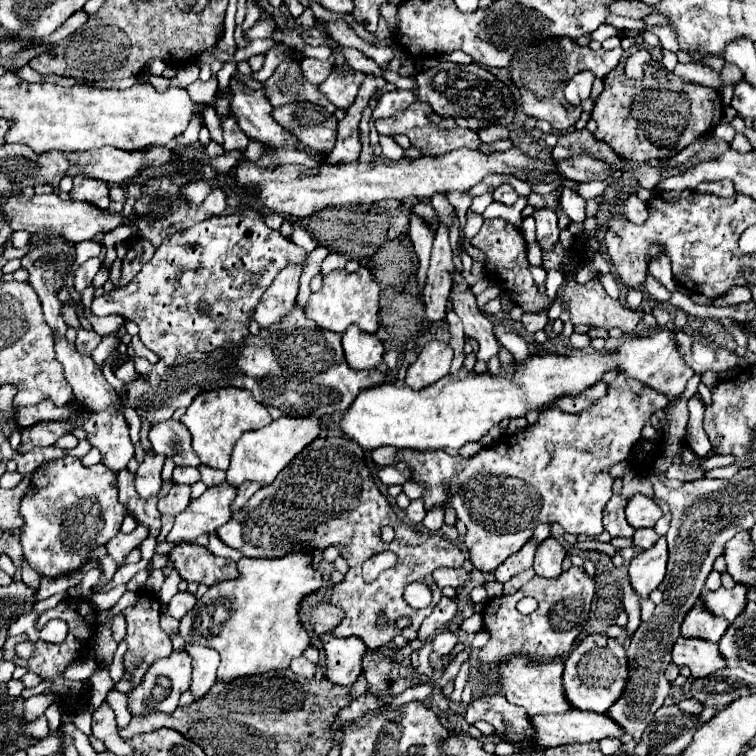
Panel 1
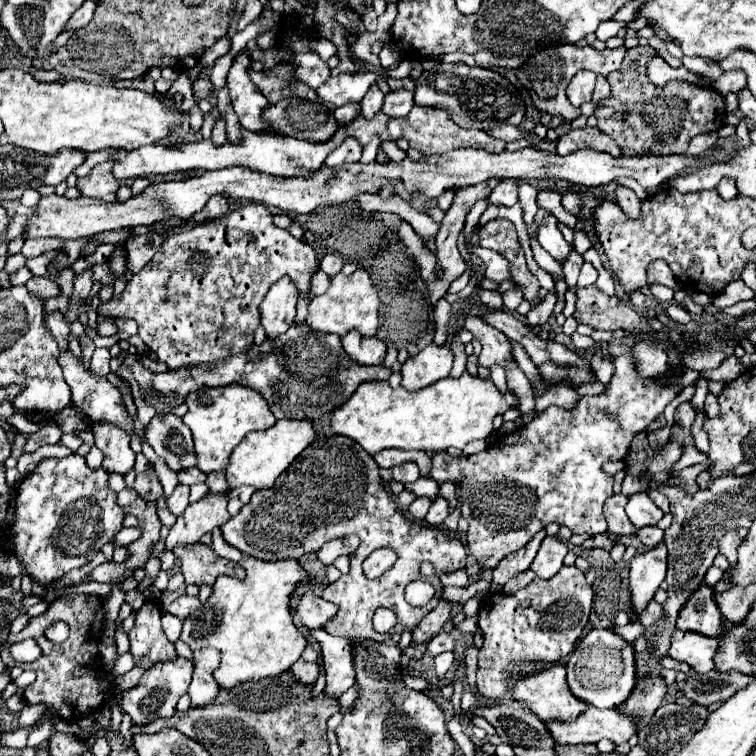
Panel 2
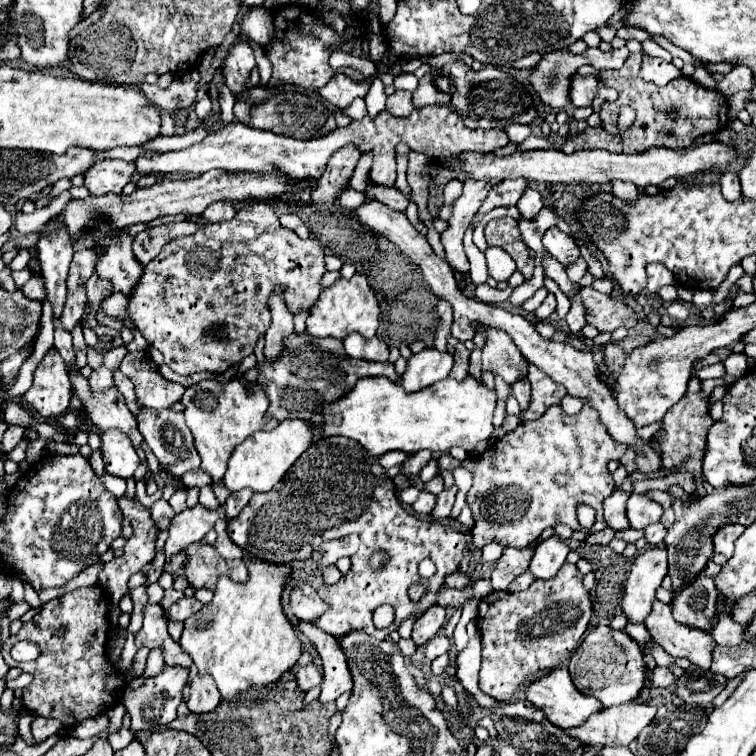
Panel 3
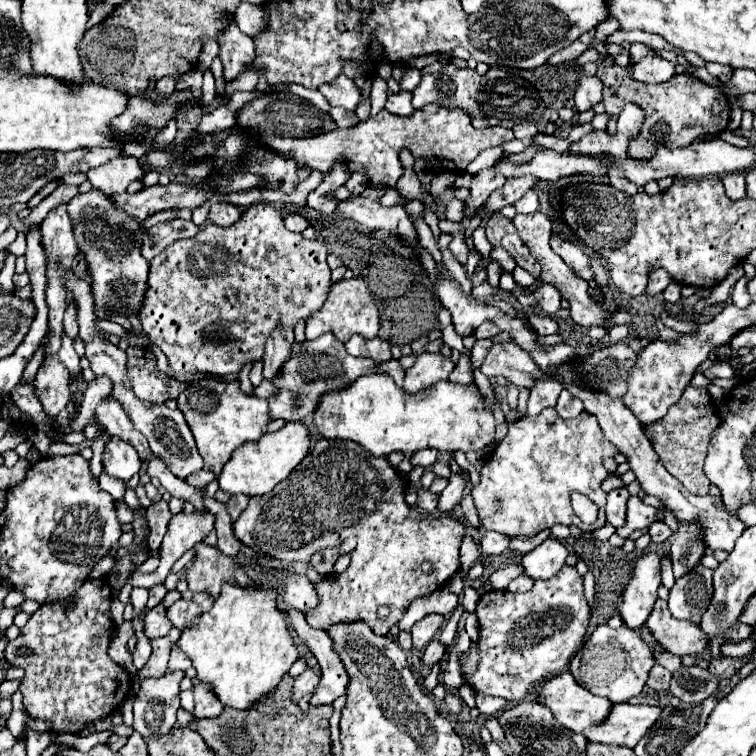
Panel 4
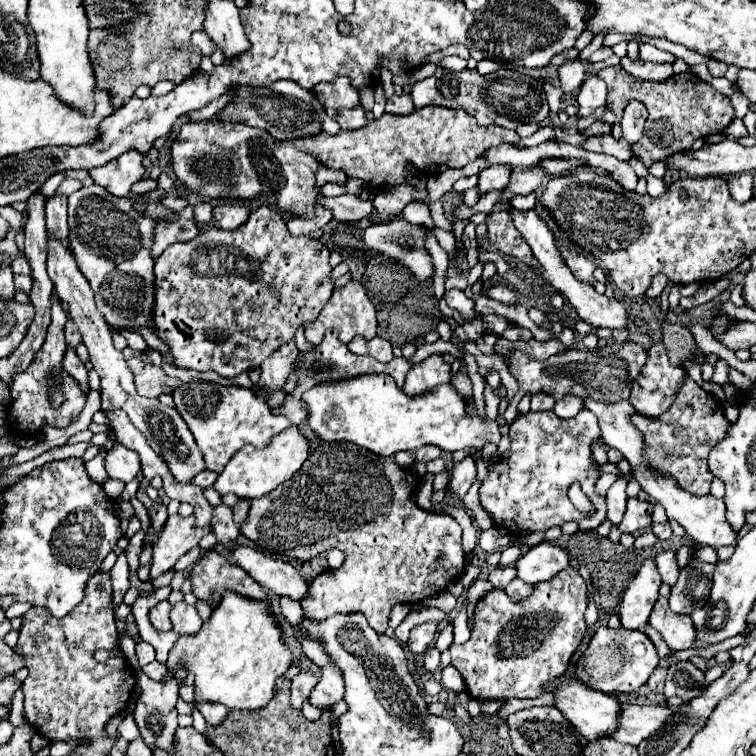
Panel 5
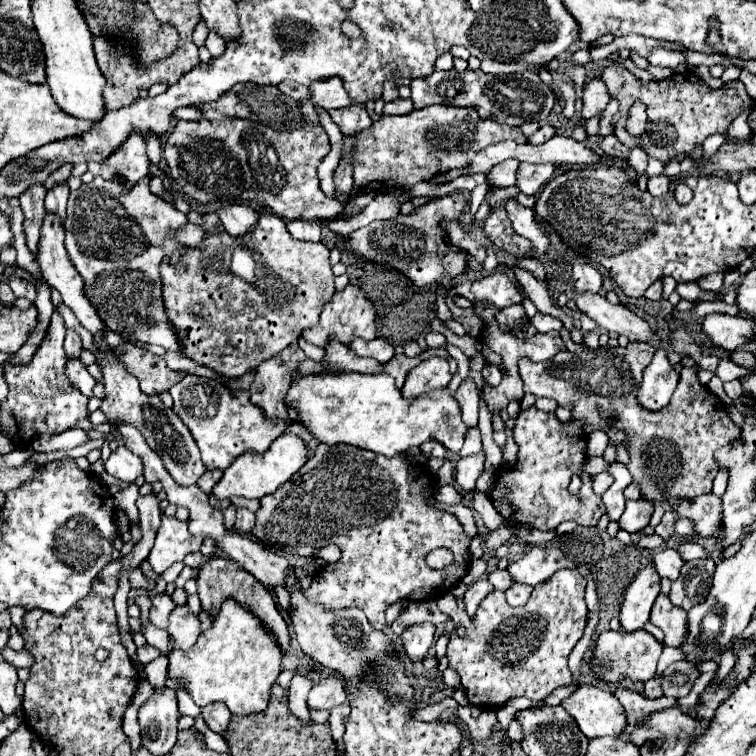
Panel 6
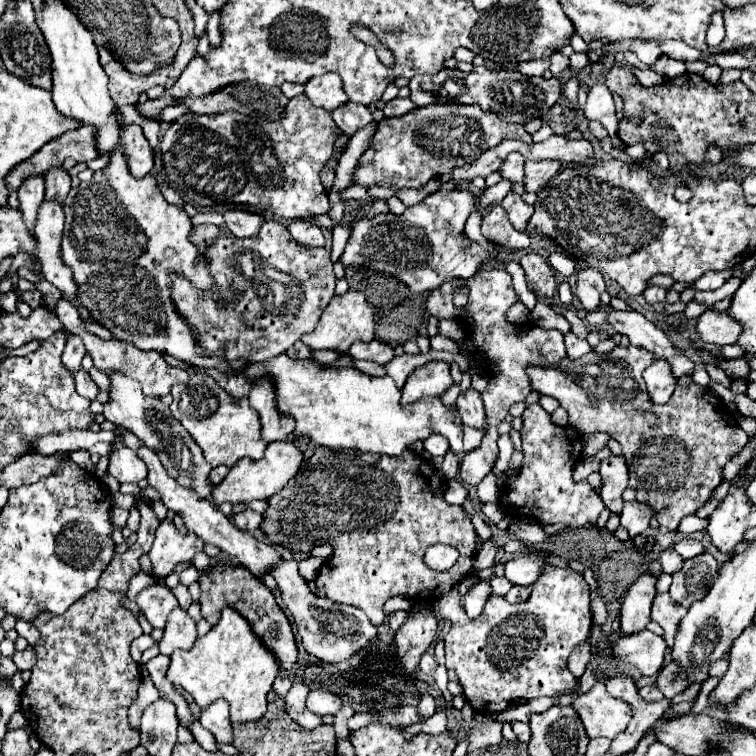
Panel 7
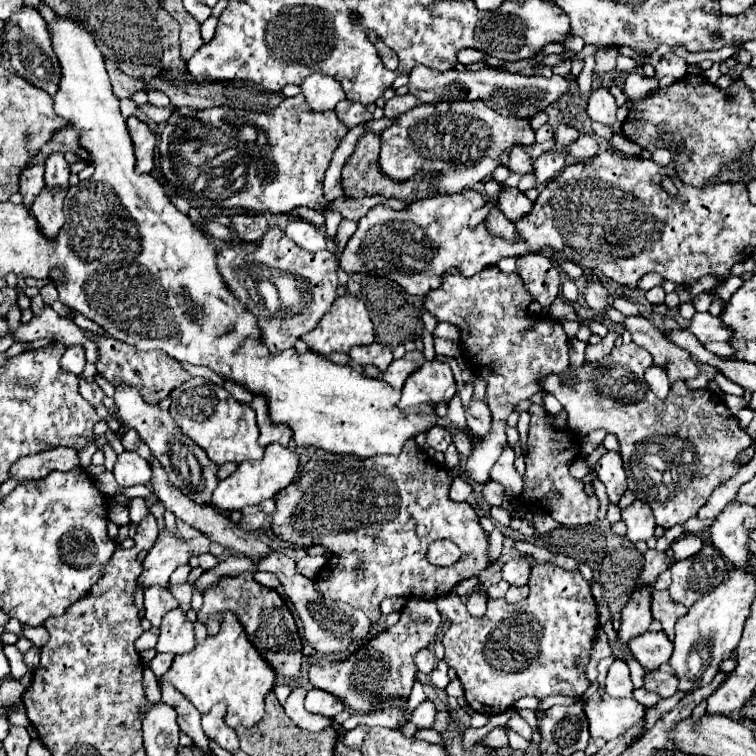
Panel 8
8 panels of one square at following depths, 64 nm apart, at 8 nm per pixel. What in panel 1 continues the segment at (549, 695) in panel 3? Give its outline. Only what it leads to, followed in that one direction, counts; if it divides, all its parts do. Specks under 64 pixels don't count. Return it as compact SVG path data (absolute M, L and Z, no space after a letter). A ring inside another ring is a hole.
M514 656L512 660L500 664L496 676L500 678L500 694L504 694L508 702L526 708L530 716L536 716L536 714L564 714L574 710L568 704L568 698L564 696L562 672L564 672L562 662L536 664L524 656Z

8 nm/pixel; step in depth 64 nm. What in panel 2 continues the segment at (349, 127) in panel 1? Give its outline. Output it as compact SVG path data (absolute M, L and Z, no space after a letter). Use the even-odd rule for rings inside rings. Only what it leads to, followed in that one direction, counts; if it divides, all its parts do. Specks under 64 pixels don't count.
M354 138L344 140L328 158L326 158L326 166L344 166L344 164L352 164L358 162L362 156L362 146L356 144Z

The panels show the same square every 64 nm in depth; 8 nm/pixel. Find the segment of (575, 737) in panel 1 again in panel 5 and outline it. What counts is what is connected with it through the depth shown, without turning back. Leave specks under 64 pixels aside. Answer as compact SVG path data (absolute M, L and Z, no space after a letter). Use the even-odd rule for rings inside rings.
M622 704L622 716L618 720L618 728L610 738L622 744L638 746L642 740L666 732L670 718L672 710L666 706Z

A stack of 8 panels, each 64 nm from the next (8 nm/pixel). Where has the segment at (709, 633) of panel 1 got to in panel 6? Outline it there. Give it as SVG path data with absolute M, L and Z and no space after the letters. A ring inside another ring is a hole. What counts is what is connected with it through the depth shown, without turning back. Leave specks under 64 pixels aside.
M710 558L684 562L680 576L672 582L672 590L670 590L672 604L684 610L690 610L692 606L700 604L704 594L708 594L714 568L716 564Z

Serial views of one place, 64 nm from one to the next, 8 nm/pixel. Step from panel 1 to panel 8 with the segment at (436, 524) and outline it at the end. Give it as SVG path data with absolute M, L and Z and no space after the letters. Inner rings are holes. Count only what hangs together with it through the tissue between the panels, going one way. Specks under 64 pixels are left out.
M498 266L482 268L476 276L462 276L460 270L448 270L442 276L442 282L436 290L426 294L426 308L438 322L452 322L460 330L462 356L470 370L486 380L486 400L492 412L492 432L472 450L472 456L466 460L464 472L474 482L488 482L490 468L500 458L508 438L506 438L506 420L516 404L524 398L534 396L536 392L544 394L540 380L544 376L556 374L560 380L566 380L568 372L568 350L570 340L560 322L544 318L532 318L526 306L532 302L532 296L524 288L522 280L516 274L504 274Z

